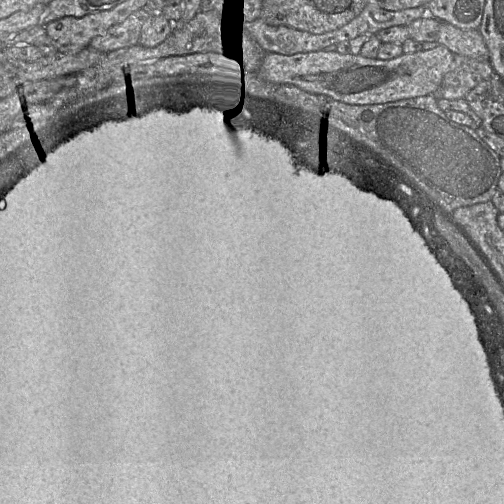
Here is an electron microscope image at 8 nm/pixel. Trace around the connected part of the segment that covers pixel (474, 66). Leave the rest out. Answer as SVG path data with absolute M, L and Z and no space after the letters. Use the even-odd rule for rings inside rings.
M455 55L450 70L432 95L437 100L464 99L469 91L493 74L494 69L489 59Z

